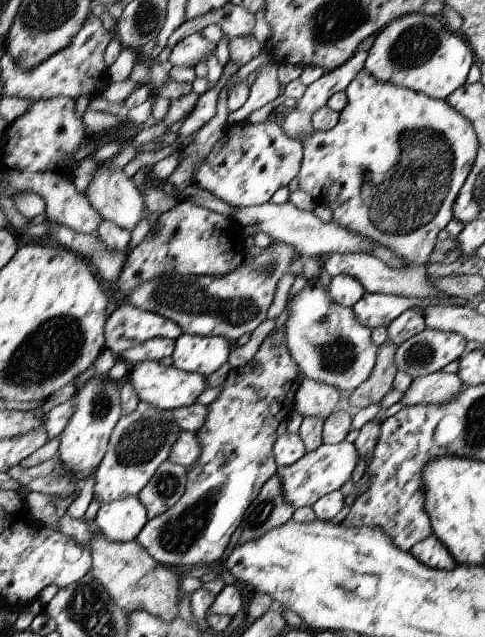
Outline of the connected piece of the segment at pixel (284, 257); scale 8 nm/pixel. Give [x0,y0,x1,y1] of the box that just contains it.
[126,241,298,342]

